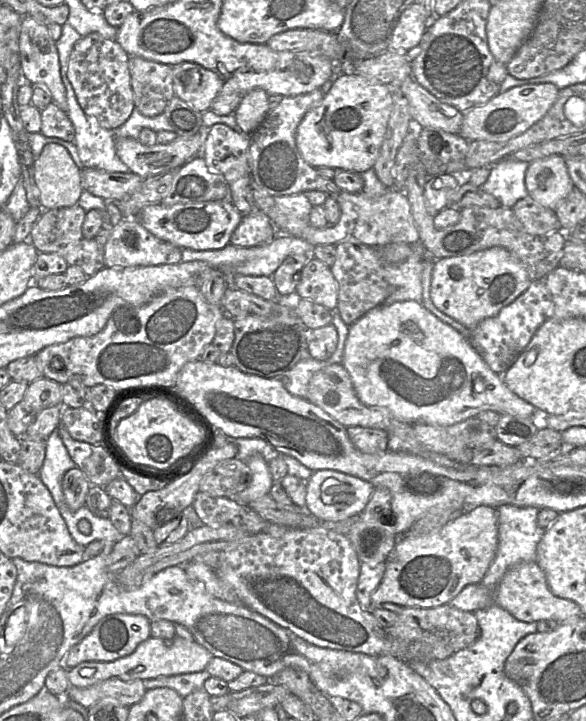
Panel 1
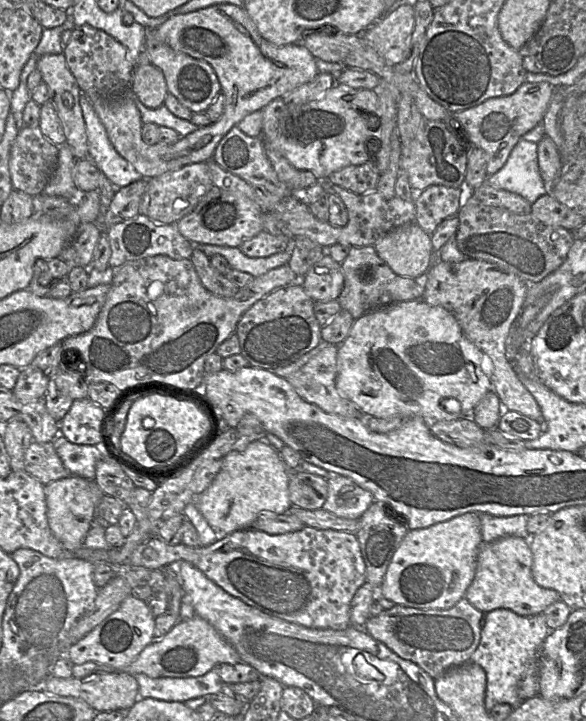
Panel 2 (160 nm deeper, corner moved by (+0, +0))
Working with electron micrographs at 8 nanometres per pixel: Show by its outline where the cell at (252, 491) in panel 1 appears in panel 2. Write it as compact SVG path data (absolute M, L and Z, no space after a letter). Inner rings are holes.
M259 439L245 450L231 452L222 458L222 466L210 486L191 503L221 535L249 529L262 513L284 514L292 506L289 497L289 470L279 451Z

